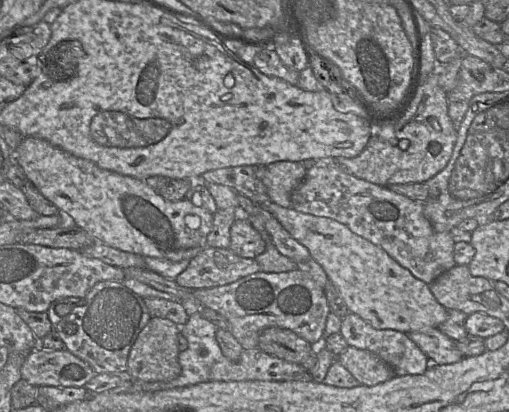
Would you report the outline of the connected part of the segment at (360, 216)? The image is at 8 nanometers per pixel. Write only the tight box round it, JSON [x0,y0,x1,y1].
[291,164,456,285]

